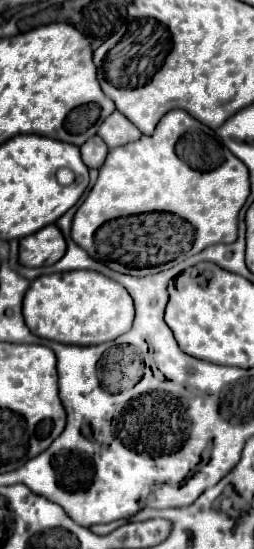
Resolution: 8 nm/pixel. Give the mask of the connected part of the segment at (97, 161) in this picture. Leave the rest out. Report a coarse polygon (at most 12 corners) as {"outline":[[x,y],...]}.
{"outline":[[99,136],[83,144],[87,168],[101,168],[109,152]]}

